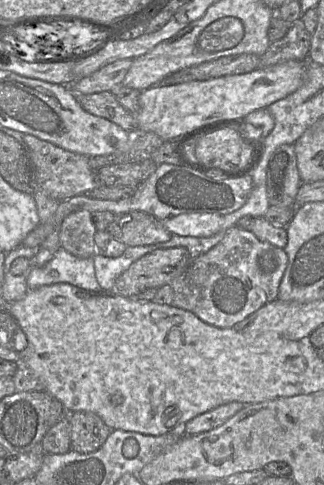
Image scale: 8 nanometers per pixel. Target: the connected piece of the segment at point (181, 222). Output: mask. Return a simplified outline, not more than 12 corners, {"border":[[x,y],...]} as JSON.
{"border":[[218,213],[179,214],[163,224],[173,235],[210,237],[223,228]]}

